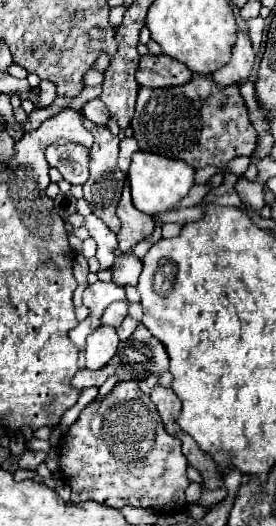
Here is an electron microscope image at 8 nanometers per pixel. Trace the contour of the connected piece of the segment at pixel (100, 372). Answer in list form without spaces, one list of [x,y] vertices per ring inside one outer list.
[[[139,324],[137,330],[133,332],[133,336],[119,344],[117,354],[113,356],[113,360],[109,360],[105,366],[97,368],[97,370],[81,368],[73,378],[73,386],[75,388],[87,388],[87,386],[97,386],[99,388],[109,376],[117,376],[119,382],[123,382],[123,380],[139,382],[139,380],[145,380],[149,374],[161,374],[165,370],[169,370],[169,356],[167,356],[165,346],[143,324]]]

